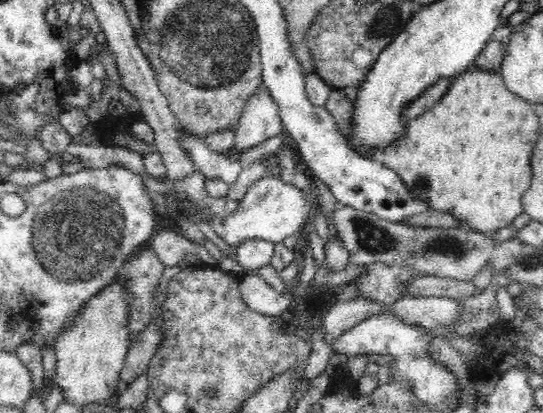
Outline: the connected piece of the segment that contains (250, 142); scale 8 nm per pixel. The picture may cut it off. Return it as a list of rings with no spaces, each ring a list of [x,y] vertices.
[[[260,86],[247,100],[238,129],[235,130],[233,150],[247,151],[255,148],[257,144],[280,135],[282,125],[279,107],[274,103],[268,90]]]

